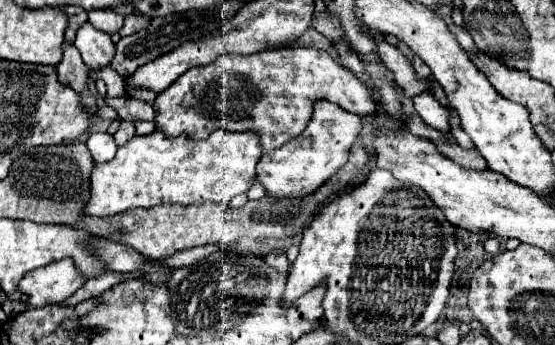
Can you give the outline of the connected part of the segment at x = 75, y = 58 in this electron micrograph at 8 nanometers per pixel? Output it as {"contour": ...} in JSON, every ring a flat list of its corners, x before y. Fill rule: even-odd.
{"contour":[[64,43,62,45,62,51,64,51,64,57,62,61,58,63,56,71,58,71,58,79,64,83,64,85,70,85,72,89,76,89,80,95,84,95,84,103,90,105,90,107,96,107,96,101,92,97,92,93,88,91,86,87,86,65,80,57,80,53,76,51,74,45,68,45]]}

